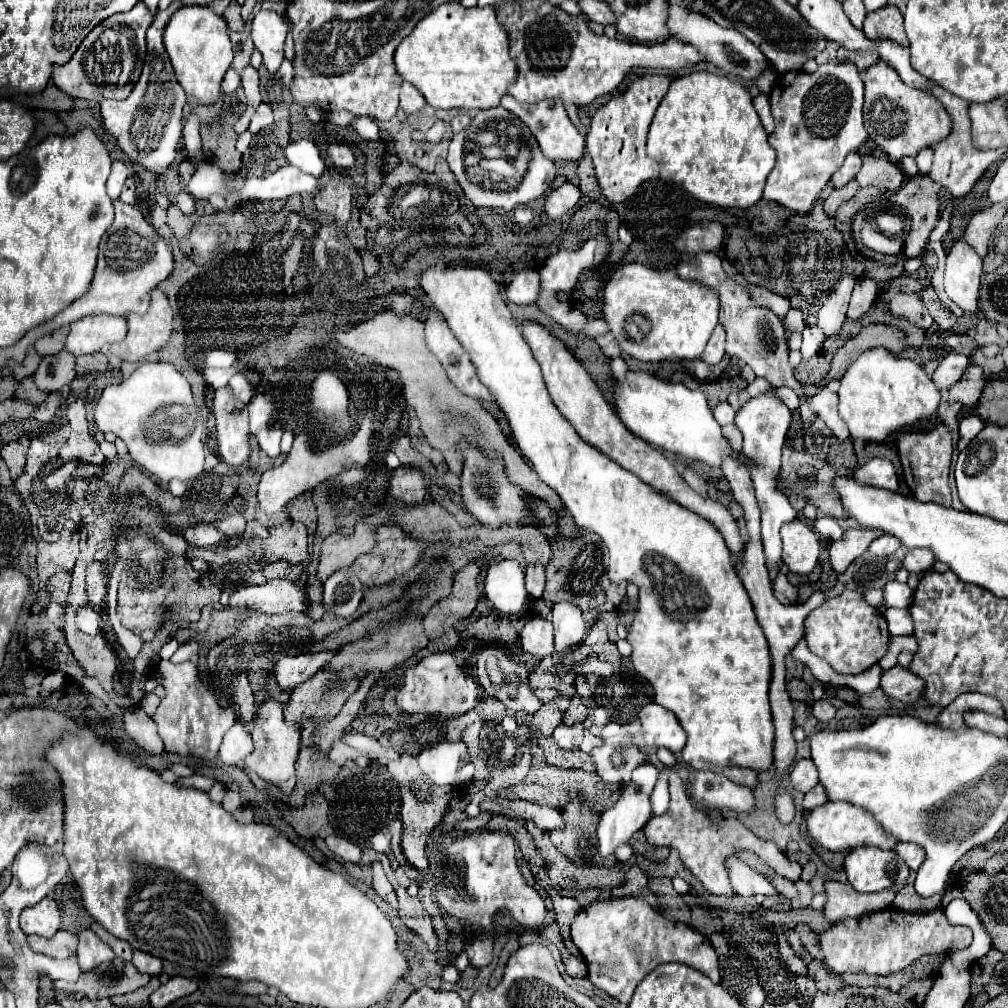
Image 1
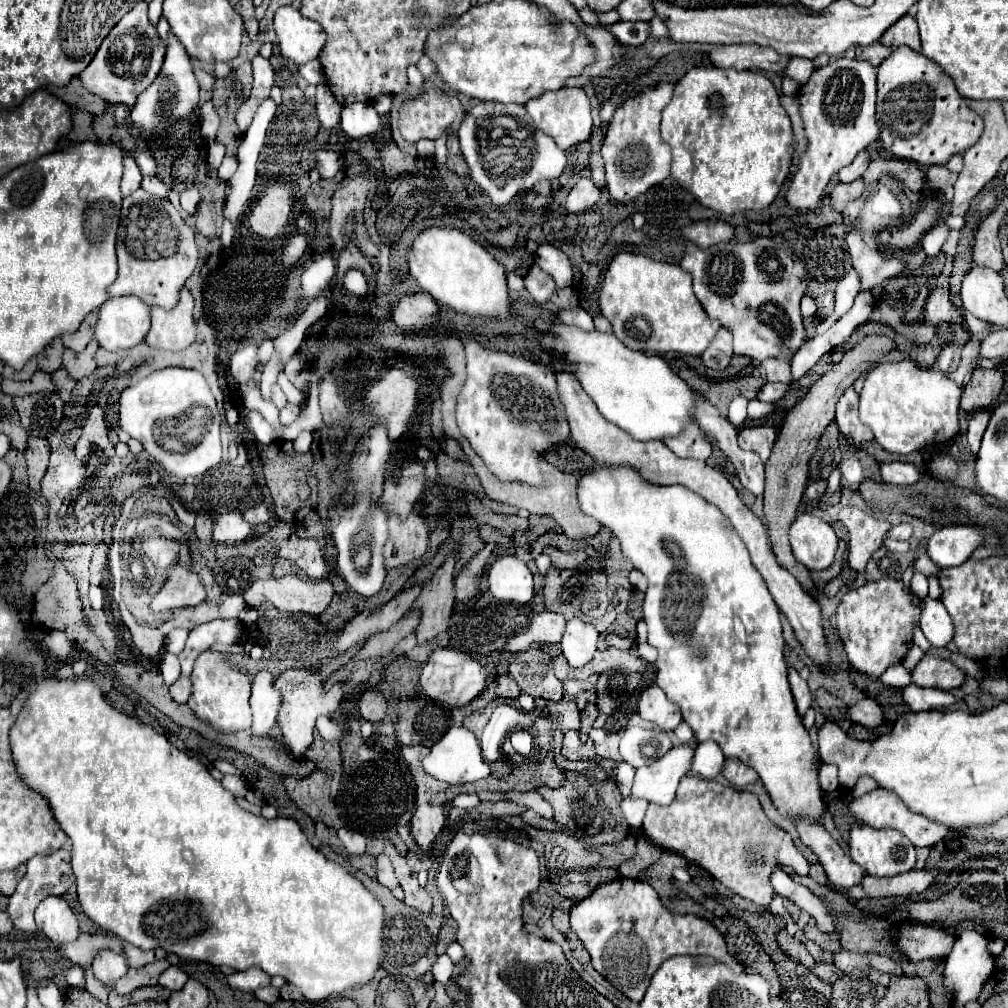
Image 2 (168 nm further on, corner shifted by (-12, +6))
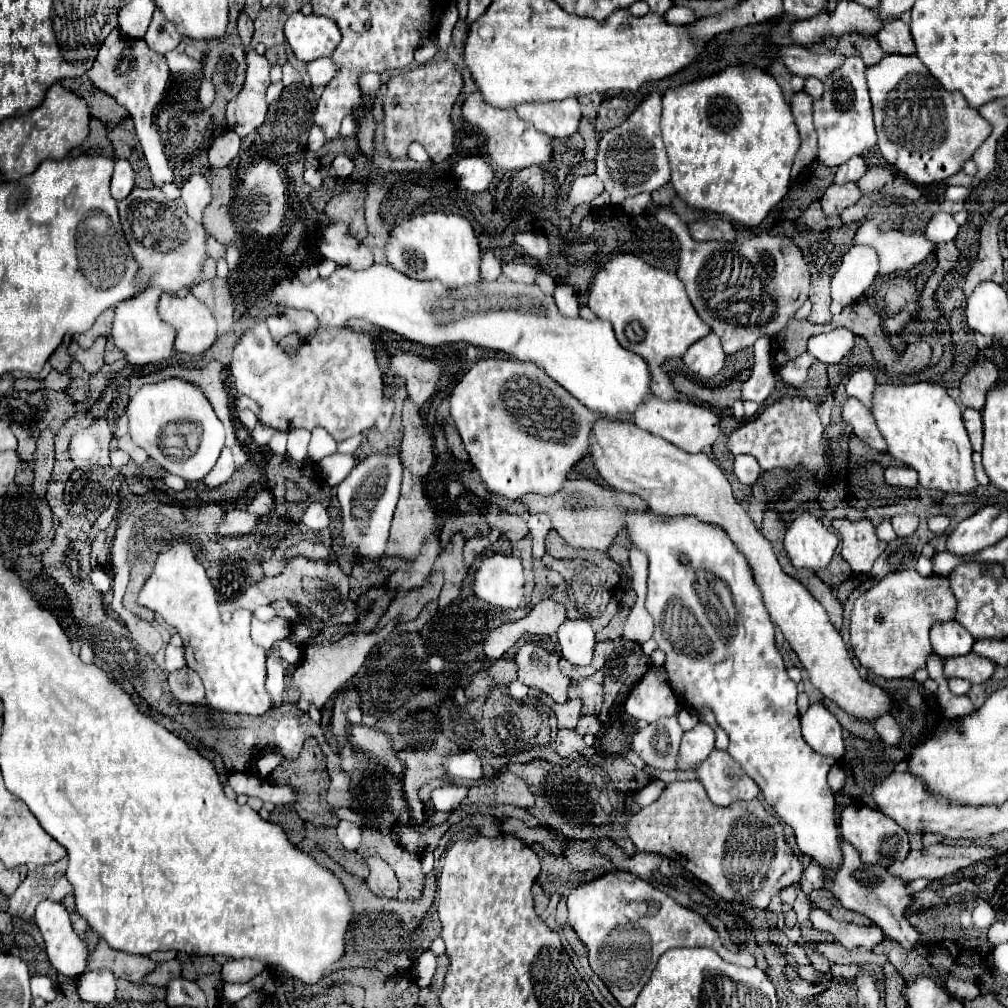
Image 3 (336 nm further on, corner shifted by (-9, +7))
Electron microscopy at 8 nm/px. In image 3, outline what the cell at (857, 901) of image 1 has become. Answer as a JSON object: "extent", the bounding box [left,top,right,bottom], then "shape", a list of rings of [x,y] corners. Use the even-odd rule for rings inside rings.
{"extent":[887,843,995,881],"shape":[[[939,843],[921,851],[911,851],[903,863],[897,861],[887,871],[903,881],[941,879],[987,857],[995,857],[995,849],[975,843],[967,847]]]}

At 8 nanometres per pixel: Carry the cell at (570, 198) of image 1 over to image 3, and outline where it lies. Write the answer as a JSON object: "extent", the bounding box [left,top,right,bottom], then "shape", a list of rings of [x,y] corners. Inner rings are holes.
{"extent":[567,175,603,207],"shape":[[[585,175],[585,177],[577,177],[573,181],[571,191],[567,195],[567,201],[573,207],[579,207],[579,205],[591,203],[601,193],[603,193],[603,183],[595,175]]]}

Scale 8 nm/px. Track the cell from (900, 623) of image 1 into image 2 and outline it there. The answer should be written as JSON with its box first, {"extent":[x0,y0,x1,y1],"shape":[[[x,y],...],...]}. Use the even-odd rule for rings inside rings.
{"extent":[920,598,954,648],"shape":[[[924,598],[920,628],[934,648],[946,648],[954,640],[954,624],[940,600]]]}

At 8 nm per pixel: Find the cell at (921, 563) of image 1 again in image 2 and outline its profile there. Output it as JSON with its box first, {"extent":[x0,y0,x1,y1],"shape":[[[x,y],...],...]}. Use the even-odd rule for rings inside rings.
{"extent":[928,526,986,568],"shape":[[[948,526],[932,534],[928,542],[930,558],[946,568],[964,564],[978,548],[982,548],[986,534],[974,526]]]}

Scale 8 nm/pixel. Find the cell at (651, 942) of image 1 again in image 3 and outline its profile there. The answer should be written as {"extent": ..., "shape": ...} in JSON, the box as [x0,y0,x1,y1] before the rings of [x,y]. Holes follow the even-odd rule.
{"extent":[567,871,755,1007],"shape":[[[611,871],[591,883],[573,889],[571,895],[567,897],[567,907],[569,907],[569,925],[575,929],[583,945],[589,949],[591,969],[595,971],[595,975],[599,975],[599,979],[609,987],[613,997],[623,1007],[635,1003],[643,985],[649,981],[651,971],[655,969],[659,957],[673,947],[709,947],[729,963],[745,967],[755,965],[753,957],[741,957],[737,953],[727,951],[721,945],[717,931],[701,915],[681,907],[663,891],[655,889],[651,883],[627,871]],[[607,885],[609,885],[609,899],[607,899]],[[641,901],[645,903],[655,901],[659,905],[659,911],[655,915],[629,919],[625,915],[627,905]]]}

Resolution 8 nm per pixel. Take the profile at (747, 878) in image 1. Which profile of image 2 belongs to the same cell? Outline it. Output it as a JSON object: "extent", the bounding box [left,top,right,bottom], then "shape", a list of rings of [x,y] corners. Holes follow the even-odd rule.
{"extent":[772,870,836,934],"shape":[[[776,870],[772,874],[772,886],[774,886],[776,894],[780,894],[782,898],[788,898],[800,910],[808,912],[816,920],[816,928],[820,932],[824,932],[824,934],[836,932],[836,924],[834,924],[830,908],[816,894],[812,894],[806,886],[794,882],[792,876],[788,876],[784,870]]]}

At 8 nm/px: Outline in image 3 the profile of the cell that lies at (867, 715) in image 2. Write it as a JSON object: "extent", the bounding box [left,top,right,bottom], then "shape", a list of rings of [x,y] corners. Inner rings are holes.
{"extent":[869,713,901,745],"shape":[[[885,713],[885,715],[881,715],[881,717],[875,717],[875,719],[869,721],[869,723],[871,723],[871,727],[879,733],[879,737],[881,737],[885,743],[889,743],[889,745],[897,745],[897,743],[899,743],[899,739],[901,739],[901,729],[897,727],[895,719],[893,719],[889,713]]]}

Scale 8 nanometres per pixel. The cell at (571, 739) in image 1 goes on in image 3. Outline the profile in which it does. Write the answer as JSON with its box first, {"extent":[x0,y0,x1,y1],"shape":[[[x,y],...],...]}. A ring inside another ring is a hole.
{"extent":[555,729,585,757],"shape":[[[559,729],[555,745],[557,745],[557,753],[561,757],[567,757],[567,755],[571,755],[575,751],[581,753],[585,749],[583,737],[577,731],[573,731],[573,729]]]}

